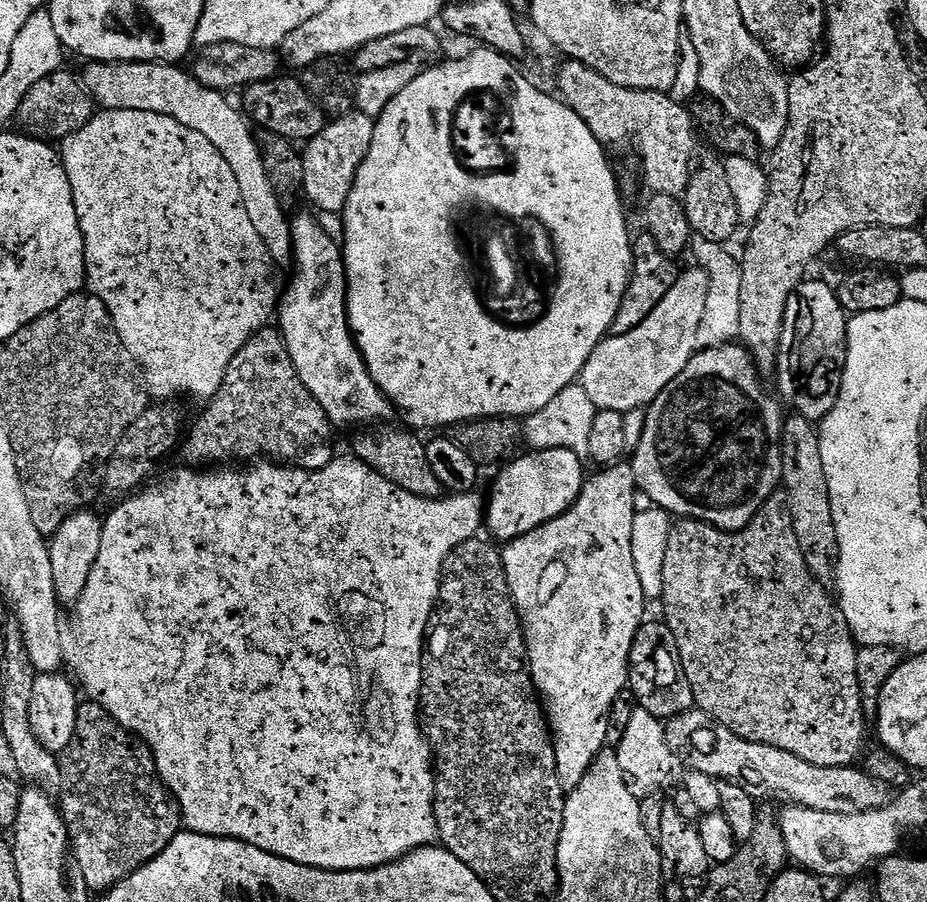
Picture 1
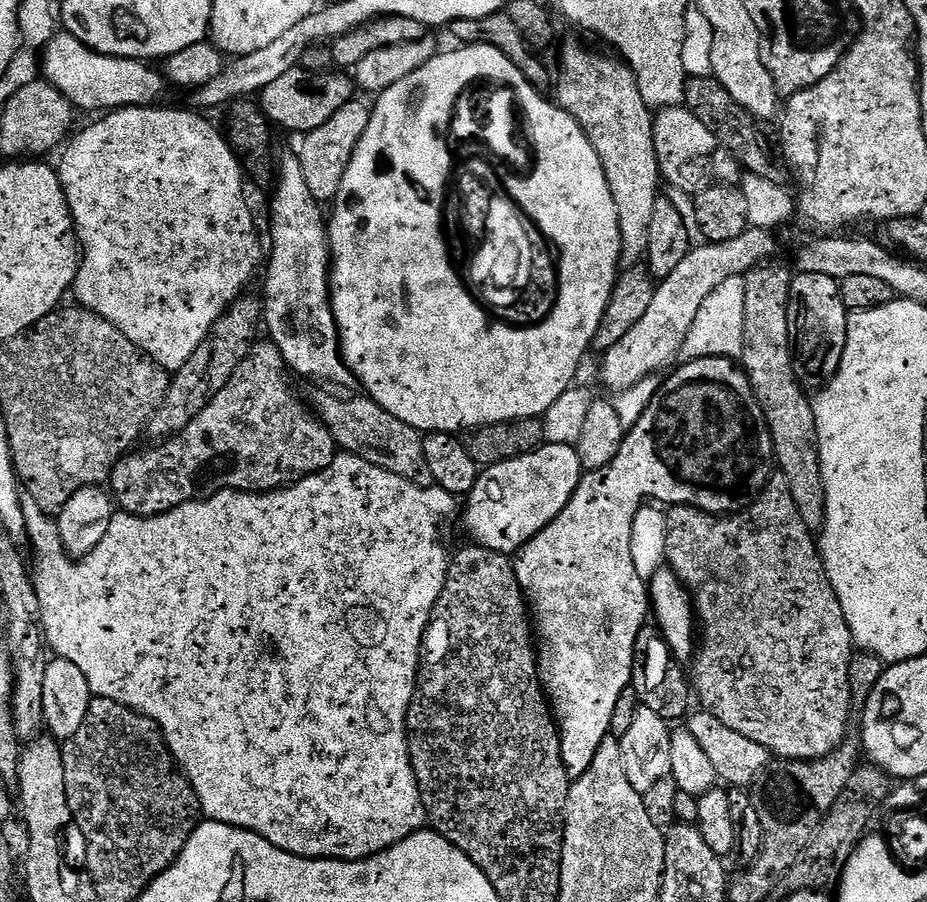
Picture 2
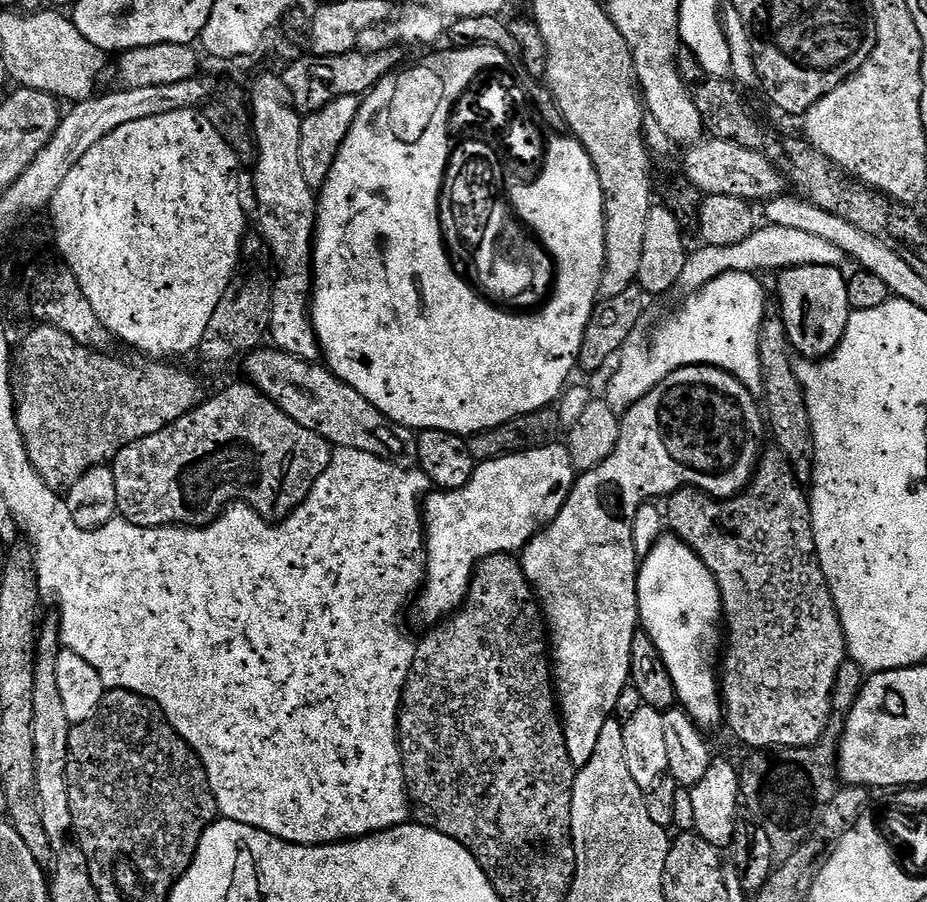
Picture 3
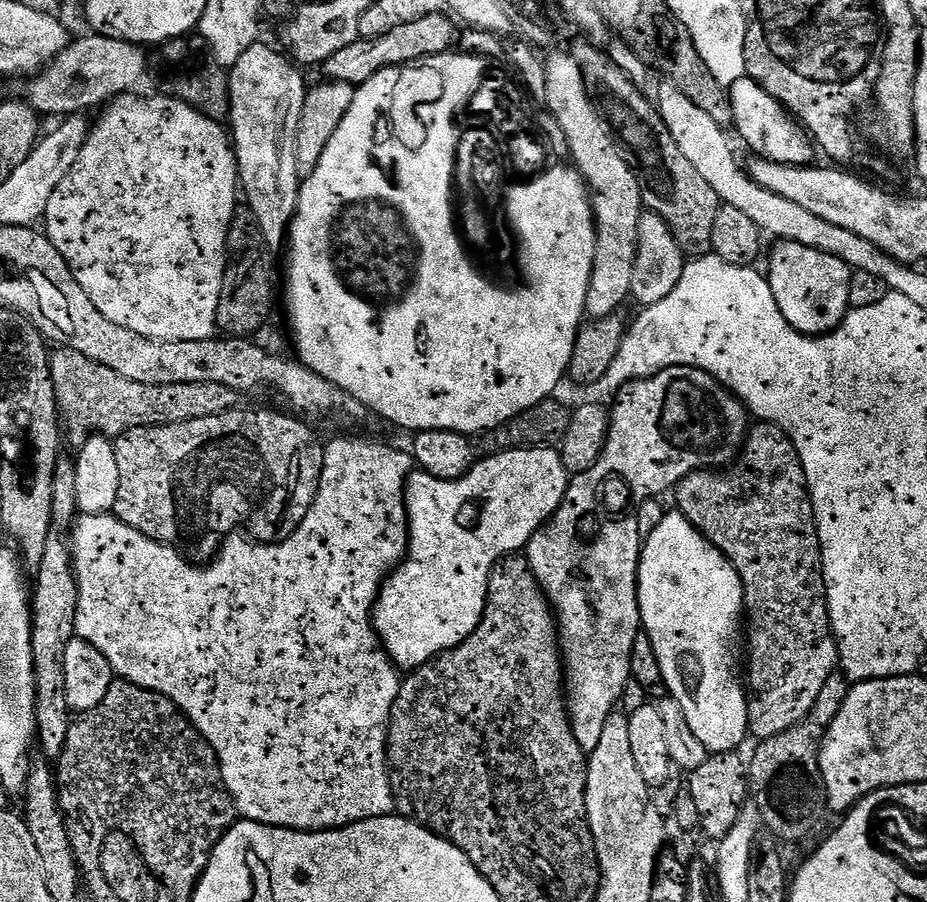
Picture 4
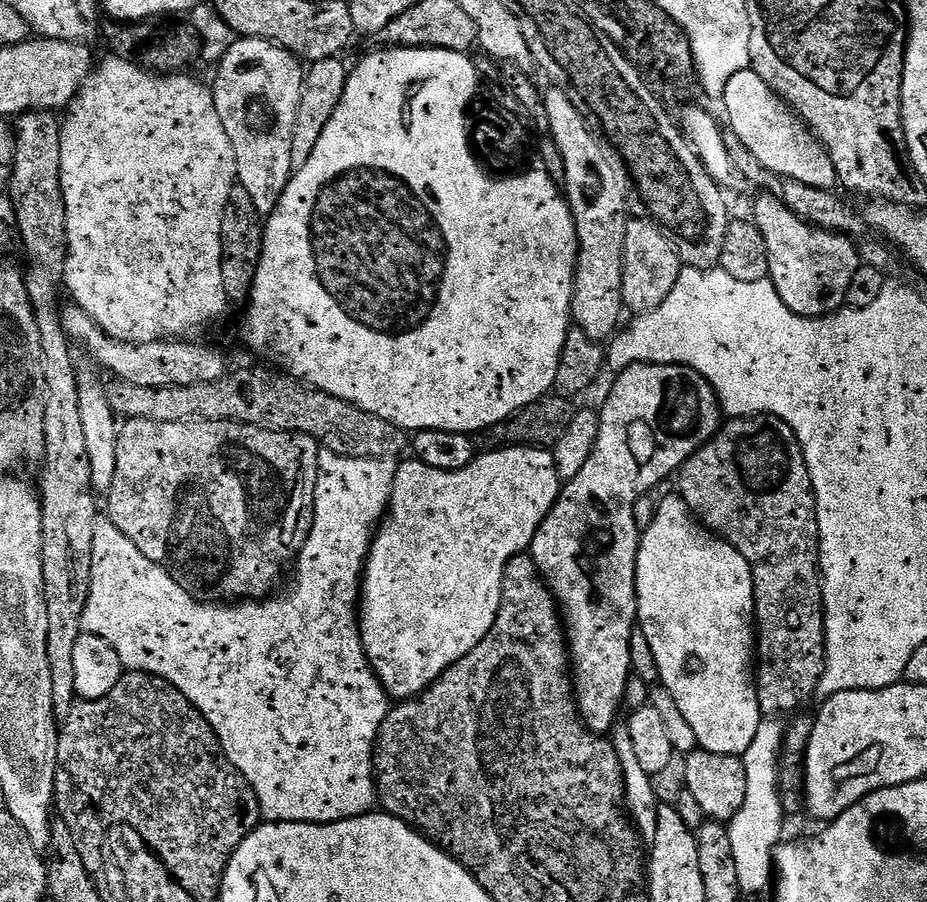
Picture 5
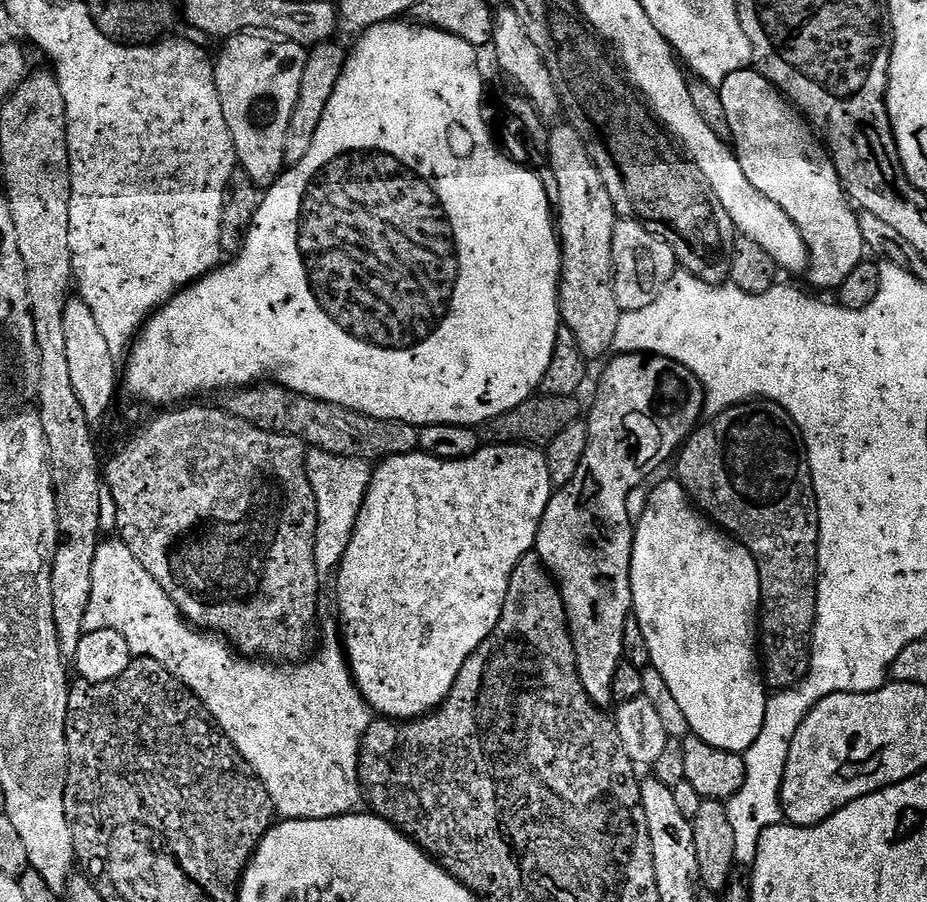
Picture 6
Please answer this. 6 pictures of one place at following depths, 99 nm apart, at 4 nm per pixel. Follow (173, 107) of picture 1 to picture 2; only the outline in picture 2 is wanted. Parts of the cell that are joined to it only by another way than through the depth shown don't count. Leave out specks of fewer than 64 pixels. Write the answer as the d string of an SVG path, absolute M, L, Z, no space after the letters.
M61 31L42 52L42 76L72 103L73 109L107 114L122 108L152 106L166 89L166 81L155 67L143 60L107 56L78 42L69 32Z

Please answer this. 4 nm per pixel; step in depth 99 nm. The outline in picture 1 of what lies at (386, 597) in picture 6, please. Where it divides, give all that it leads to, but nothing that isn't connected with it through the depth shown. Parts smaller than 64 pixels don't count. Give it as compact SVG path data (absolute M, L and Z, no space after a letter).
M541 448L539 450L532 450L527 453L529 456L523 456L523 454L517 455L511 462L503 465L499 469L500 477L496 480L496 485L492 488L492 493L487 493L486 496L486 528L487 531L492 531L497 536L495 539L500 542L507 542L510 540L517 540L522 534L530 534L530 530L538 530L538 526L542 526L546 522L551 520L557 520L563 512L570 505L575 504L578 494L584 489L584 481L586 479L586 471L584 472L584 464L582 461L581 453L572 452L568 448Z

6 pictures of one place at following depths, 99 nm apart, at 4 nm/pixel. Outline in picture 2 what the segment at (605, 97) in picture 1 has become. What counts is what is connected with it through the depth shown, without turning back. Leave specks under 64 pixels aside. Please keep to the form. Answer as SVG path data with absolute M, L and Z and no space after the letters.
M687 107L661 108L655 113L652 121L654 126L654 150L658 154L658 166L663 183L672 188L677 188L680 192L695 194L704 192L707 188L717 186L732 186L741 179L742 169L737 160L720 145L718 138Z

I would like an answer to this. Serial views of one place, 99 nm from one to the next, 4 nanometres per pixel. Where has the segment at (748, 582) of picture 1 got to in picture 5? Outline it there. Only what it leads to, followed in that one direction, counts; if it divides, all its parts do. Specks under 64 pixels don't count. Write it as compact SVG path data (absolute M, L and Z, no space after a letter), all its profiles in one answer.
M759 414L738 416L721 423L716 436L710 442L703 444L680 468L678 479L680 479L678 495L684 499L692 515L708 531L715 532L717 536L730 542L730 546L734 546L734 550L738 550L738 554L742 554L742 558L746 558L746 562L750 562L750 570L754 578L754 602L756 603L754 623L758 633L758 663L754 668L754 683L760 711L768 718L779 717L781 715L779 712L795 713L799 709L796 707L811 692L815 693L819 689L820 679L824 673L824 589L820 574L820 531L816 517L816 496L812 493L812 479L810 470L806 466L806 458L802 454L802 446L798 442L794 430L790 430L790 426L786 426L786 422L782 422L782 418Z

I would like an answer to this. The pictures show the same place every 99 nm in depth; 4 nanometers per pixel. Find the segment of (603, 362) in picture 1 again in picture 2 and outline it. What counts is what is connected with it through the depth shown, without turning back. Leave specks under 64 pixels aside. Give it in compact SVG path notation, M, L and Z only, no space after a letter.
M749 226L738 238L730 238L730 242L707 242L693 247L692 251L682 258L682 262L665 280L655 285L650 307L646 315L638 321L638 326L630 329L630 334L618 342L609 352L603 353L604 365L600 368L600 376L612 394L630 390L638 382L655 377L655 372L663 368L673 367L672 359L679 357L684 351L686 336L690 334L690 326L694 326L694 318L698 310L702 310L702 302L726 282L726 278L741 278L754 268L771 261L776 252L776 240L767 228Z

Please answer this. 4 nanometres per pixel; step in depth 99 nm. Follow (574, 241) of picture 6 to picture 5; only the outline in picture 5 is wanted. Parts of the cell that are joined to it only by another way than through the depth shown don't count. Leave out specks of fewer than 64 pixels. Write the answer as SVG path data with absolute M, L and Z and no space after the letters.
M561 88L543 93L543 110L548 120L547 131L565 163L562 192L576 223L576 241L580 244L576 283L572 285L572 320L590 339L604 342L616 335L621 327L620 315L626 312L622 278L624 239L630 219L630 177L628 166L616 148L603 135L592 133L591 126L579 112L577 101Z

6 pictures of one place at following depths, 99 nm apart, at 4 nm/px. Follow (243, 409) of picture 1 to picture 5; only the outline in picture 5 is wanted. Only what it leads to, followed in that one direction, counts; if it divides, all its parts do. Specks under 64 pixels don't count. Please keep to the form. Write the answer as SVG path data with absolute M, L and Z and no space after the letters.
M138 418L123 421L118 438L118 466L114 466L114 482L106 494L108 500L107 519L111 520L150 562L162 565L183 588L201 602L255 602L267 597L277 587L284 563L295 561L304 548L306 538L314 522L314 498L318 486L320 453L322 449L314 438L301 432L275 432L233 420L183 420L182 422L158 422Z

